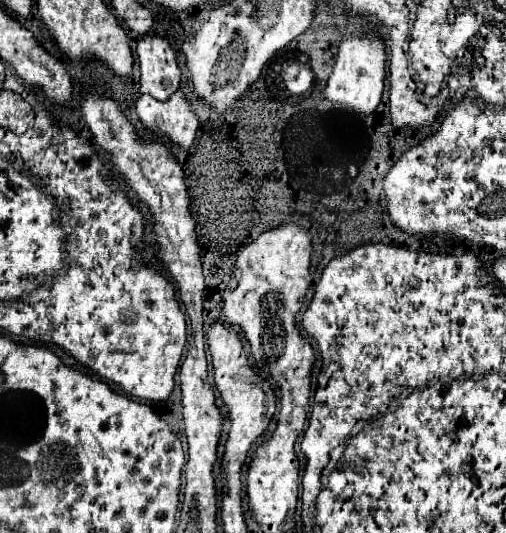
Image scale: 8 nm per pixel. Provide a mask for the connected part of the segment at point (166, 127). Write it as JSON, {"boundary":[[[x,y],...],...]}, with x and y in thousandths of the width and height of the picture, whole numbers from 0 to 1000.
{"boundary":[[[352,169],[336,188],[316,191],[292,176],[269,191],[269,214],[289,244],[320,248],[340,270],[372,281],[383,270],[391,225],[364,176]]]}

